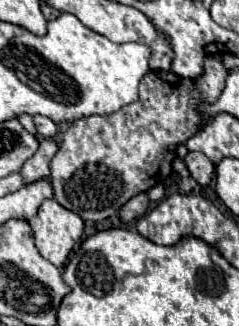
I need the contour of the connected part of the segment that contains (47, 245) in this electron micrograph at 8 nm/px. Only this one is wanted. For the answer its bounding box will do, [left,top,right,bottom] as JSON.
[30,198,84,268]

